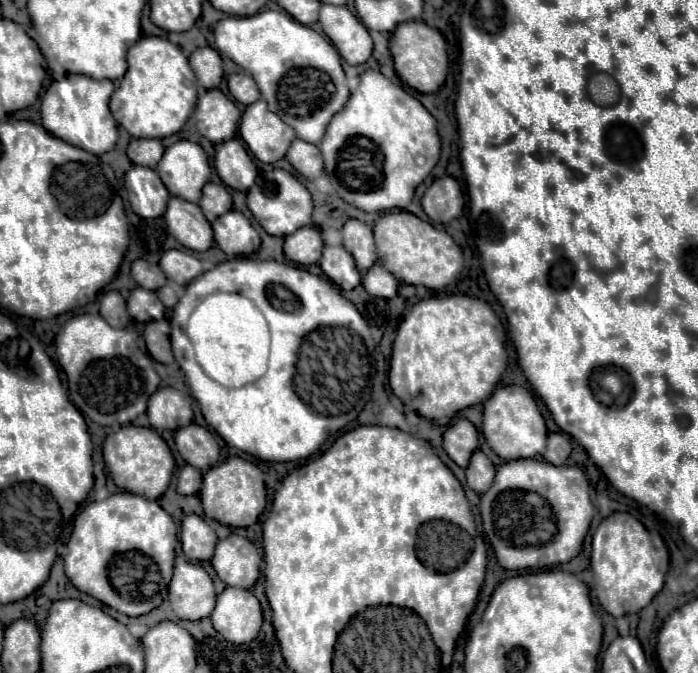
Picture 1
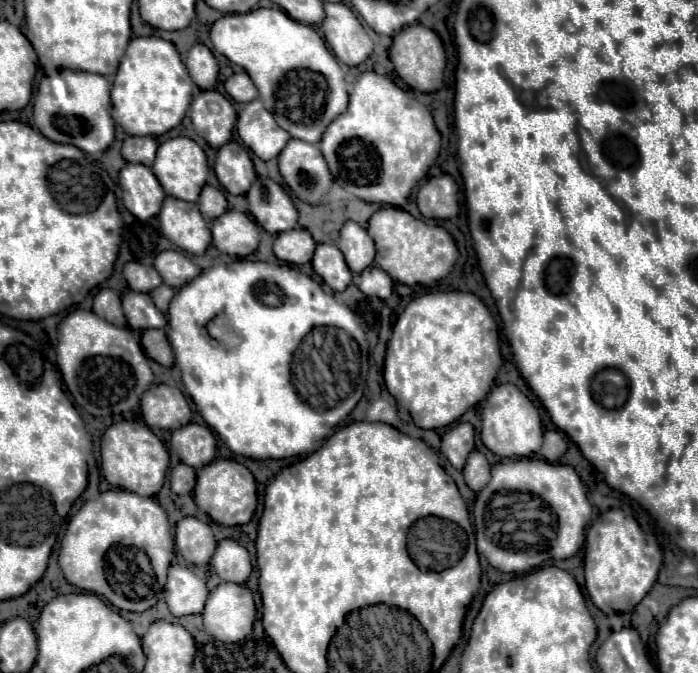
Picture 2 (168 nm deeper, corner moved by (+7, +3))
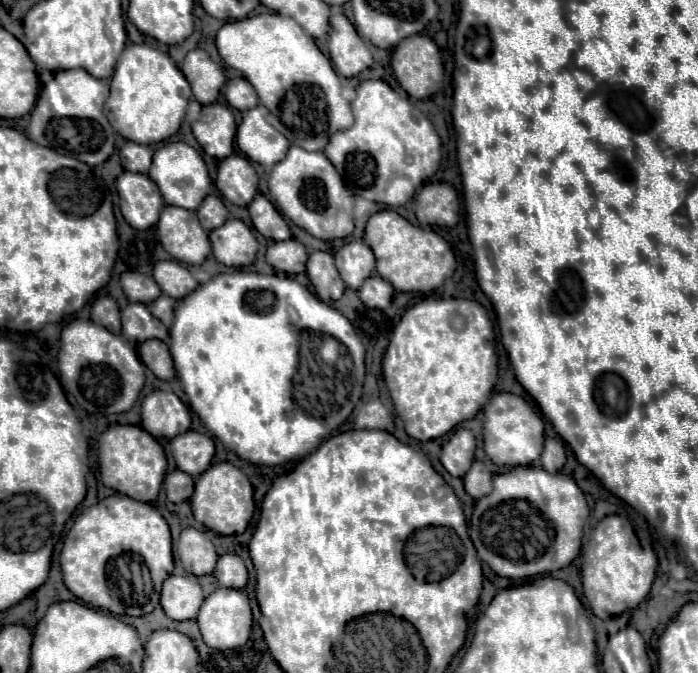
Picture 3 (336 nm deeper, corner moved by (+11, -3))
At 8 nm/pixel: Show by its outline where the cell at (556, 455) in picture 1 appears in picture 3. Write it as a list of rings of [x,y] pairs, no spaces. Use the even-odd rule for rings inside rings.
[[[548,438],[544,442],[544,452],[542,452],[542,468],[548,472],[560,472],[566,464],[566,450],[564,444],[556,438]]]

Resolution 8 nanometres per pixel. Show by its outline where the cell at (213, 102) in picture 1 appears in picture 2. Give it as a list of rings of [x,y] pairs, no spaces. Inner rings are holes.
[[[216,90],[200,92],[190,104],[188,116],[192,118],[194,130],[212,148],[220,148],[222,144],[226,144],[236,124],[236,110],[232,102]]]

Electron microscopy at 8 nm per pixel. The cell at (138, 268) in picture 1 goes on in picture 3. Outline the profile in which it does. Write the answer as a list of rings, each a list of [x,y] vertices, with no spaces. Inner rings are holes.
[[[124,272],[120,276],[120,284],[122,284],[122,290],[130,302],[150,304],[162,294],[160,286],[156,286],[152,276],[144,276],[138,272]]]

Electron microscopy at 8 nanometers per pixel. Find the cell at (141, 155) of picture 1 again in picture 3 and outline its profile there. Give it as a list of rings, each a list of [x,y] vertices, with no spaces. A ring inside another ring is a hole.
[[[126,142],[120,150],[120,162],[128,172],[146,174],[152,164],[152,148],[136,142]]]

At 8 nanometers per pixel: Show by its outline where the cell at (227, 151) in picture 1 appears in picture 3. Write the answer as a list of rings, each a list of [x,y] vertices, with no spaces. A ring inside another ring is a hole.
[[[232,154],[218,164],[216,186],[228,202],[248,206],[258,194],[258,174],[244,156]]]

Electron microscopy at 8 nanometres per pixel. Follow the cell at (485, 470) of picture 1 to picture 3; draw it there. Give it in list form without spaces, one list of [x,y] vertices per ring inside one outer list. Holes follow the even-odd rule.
[[[474,462],[472,468],[468,470],[468,474],[462,478],[464,480],[464,486],[466,486],[466,492],[472,496],[472,498],[482,498],[484,494],[490,494],[492,490],[492,474],[490,470],[482,464],[482,462]]]

